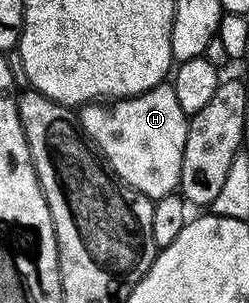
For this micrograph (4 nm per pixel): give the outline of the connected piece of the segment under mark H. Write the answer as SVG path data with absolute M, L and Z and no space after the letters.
M162 83L146 93L123 97L112 103L90 103L79 109L85 136L97 146L105 164L135 191L150 199L165 197L181 184L183 143L187 143L189 117L179 107L172 84Z

